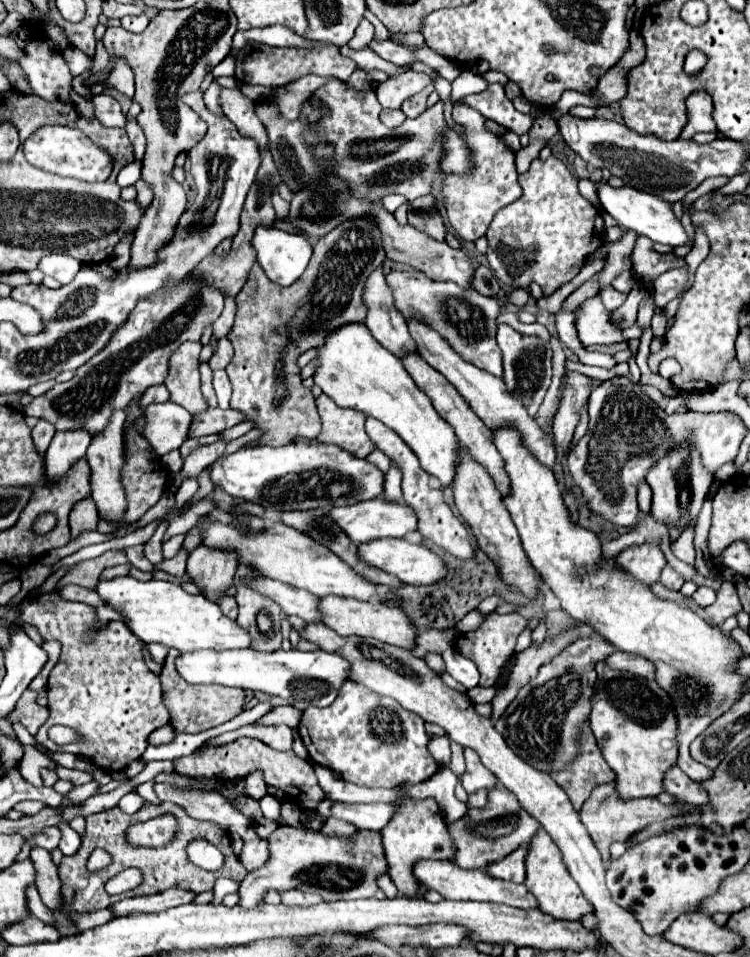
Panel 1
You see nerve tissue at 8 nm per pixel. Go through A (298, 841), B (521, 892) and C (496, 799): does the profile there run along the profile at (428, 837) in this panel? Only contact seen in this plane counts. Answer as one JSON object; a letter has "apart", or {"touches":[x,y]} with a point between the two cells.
{"A":{"touches":[384,851]},"B":{"touches":[427,859]},"C":{"touches":[452,841]}}

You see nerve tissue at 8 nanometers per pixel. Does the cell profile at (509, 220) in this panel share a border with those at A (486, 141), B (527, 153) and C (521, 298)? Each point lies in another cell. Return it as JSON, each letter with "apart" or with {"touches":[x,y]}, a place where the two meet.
{"A":{"touches":[507,205]},"B":{"touches":[529,166]},"C":{"touches":[518,287]}}

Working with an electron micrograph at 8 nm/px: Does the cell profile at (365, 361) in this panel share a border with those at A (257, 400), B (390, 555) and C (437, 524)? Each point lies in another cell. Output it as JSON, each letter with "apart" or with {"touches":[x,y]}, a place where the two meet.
{"A":{"touches":[338,329]},"B":"apart","C":{"touches":[403,442]}}

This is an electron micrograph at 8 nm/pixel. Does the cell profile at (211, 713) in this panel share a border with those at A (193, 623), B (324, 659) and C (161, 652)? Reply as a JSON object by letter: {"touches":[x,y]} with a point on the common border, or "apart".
{"A":{"touches":[176,649]},"B":{"touches":[205,683]},"C":{"touches":[166,656]}}

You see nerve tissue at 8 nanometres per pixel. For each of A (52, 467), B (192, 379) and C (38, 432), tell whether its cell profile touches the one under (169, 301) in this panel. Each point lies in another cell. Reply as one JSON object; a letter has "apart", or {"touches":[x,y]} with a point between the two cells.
{"A":{"touches":[76,428]},"B":{"touches":[172,354]},"C":{"touches":[50,421]}}

